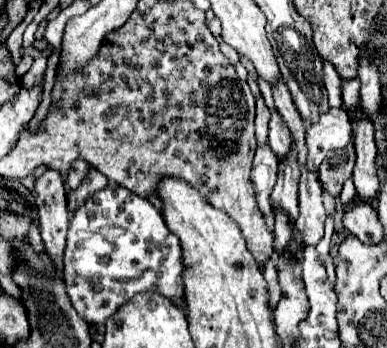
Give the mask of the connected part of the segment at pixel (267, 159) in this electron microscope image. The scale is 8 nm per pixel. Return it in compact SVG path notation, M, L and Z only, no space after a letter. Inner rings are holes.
M258 146L252 166L252 182L256 188L256 200L260 206L260 212L266 218L268 228L272 226L272 206L270 206L270 192L276 186L278 176L278 158L270 150L270 146Z

